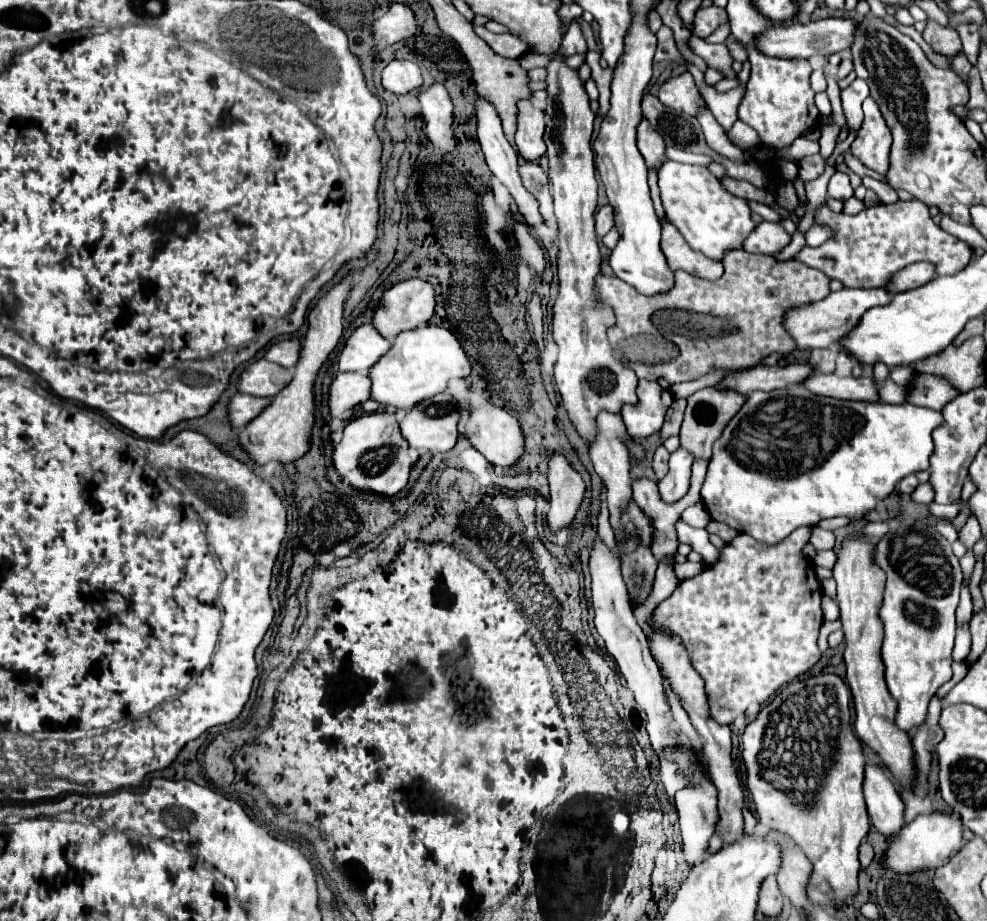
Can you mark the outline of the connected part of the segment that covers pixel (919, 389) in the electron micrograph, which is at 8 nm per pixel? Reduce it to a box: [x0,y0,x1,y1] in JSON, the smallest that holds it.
[906,371,958,411]

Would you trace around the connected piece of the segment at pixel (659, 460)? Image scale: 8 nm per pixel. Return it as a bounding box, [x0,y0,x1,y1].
[652,445,670,479]

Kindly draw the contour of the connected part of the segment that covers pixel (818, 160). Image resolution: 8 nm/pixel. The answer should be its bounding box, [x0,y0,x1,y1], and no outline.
[798,153,826,183]

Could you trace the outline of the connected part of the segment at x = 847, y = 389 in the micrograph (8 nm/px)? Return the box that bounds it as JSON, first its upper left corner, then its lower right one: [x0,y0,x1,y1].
[802,373,878,401]

